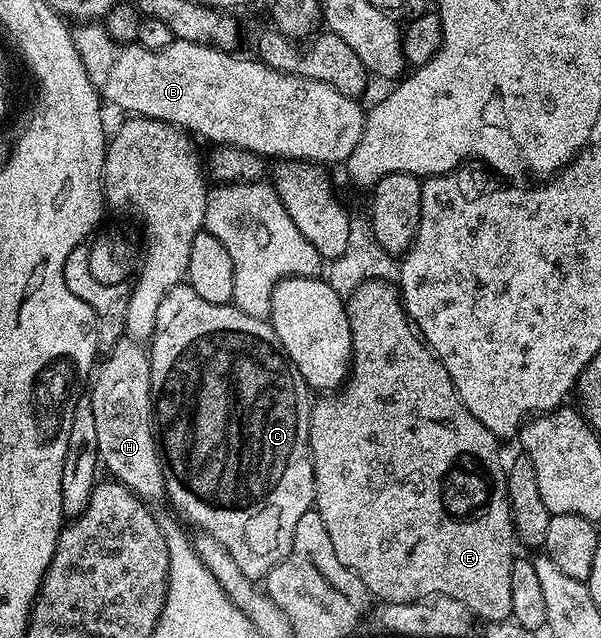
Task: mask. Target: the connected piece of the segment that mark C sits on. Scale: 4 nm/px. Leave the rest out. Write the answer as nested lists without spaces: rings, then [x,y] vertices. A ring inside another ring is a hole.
[[[187,285],[172,287],[166,293],[166,297],[162,297],[162,305],[158,305],[156,327],[152,330],[152,338],[150,340],[150,377],[152,378],[152,429],[156,433],[156,446],[160,456],[162,477],[164,478],[164,493],[167,502],[172,502],[173,509],[176,510],[190,526],[197,527],[195,529],[197,532],[210,536],[223,551],[228,553],[234,561],[234,565],[245,577],[253,581],[263,580],[265,576],[267,576],[268,571],[274,569],[274,565],[278,565],[284,560],[286,553],[290,553],[290,545],[294,541],[294,529],[298,529],[298,520],[301,519],[302,513],[313,510],[316,501],[314,465],[312,464],[312,454],[310,453],[310,445],[308,444],[308,430],[310,429],[310,417],[308,415],[312,412],[313,404],[313,400],[311,398],[308,399],[308,395],[310,396],[308,382],[304,380],[300,370],[288,360],[288,355],[284,351],[282,341],[278,341],[278,337],[274,333],[272,324],[268,319],[250,317],[246,313],[239,311],[235,305],[210,305],[210,301],[202,301],[202,297],[198,297],[198,293],[194,293],[194,289]]]

